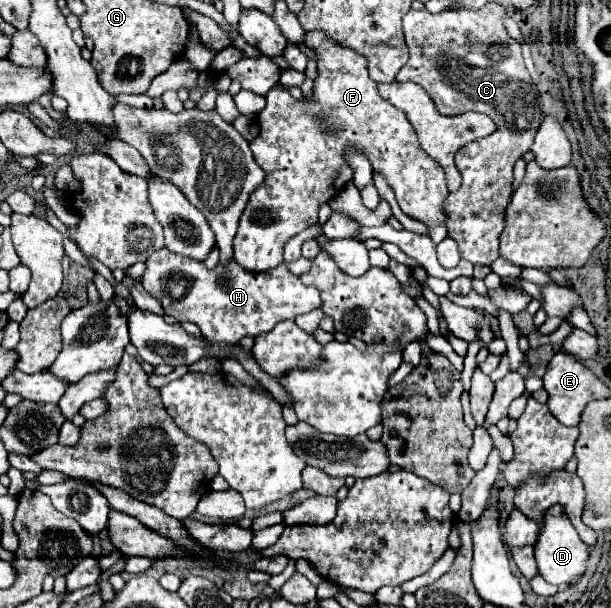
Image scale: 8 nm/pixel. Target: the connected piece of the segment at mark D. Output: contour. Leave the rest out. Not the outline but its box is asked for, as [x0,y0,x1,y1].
[535,505,589,585]

